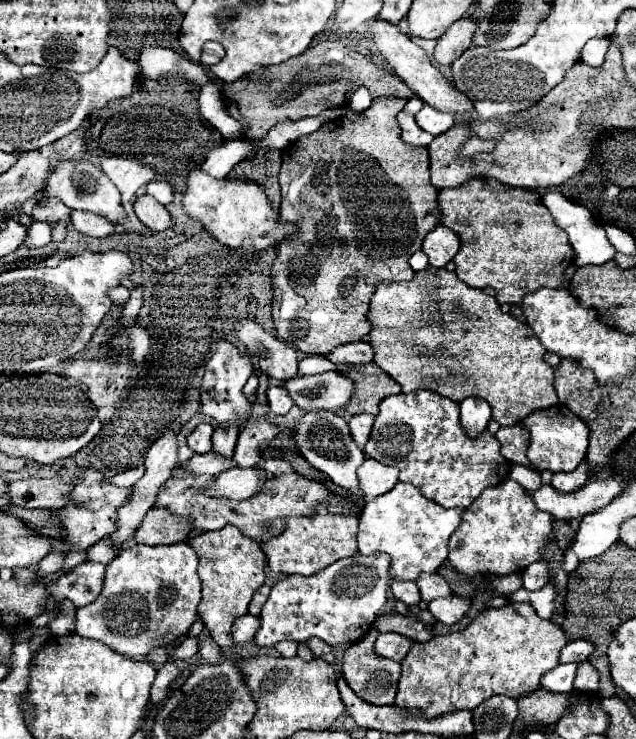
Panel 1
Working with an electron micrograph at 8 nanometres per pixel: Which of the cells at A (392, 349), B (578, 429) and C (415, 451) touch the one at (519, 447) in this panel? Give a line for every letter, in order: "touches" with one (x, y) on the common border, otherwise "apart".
A: touches (510, 426)
B: touches (528, 442)
C: touches (500, 451)

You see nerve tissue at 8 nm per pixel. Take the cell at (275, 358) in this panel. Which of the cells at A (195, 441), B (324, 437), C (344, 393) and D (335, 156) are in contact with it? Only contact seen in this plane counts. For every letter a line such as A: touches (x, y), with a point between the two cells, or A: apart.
A: apart
B: apart
C: touches (293, 379)
D: touches (290, 343)

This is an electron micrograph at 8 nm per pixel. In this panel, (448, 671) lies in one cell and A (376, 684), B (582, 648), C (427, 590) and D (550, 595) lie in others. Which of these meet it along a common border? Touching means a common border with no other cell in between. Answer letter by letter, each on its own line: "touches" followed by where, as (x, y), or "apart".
A: touches (398, 682)
B: touches (559, 652)
C: apart
D: touches (532, 608)

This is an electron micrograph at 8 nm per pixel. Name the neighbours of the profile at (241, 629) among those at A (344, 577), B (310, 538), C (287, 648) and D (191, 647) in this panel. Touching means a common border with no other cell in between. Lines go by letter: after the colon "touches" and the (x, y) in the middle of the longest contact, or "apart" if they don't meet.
A: touches (258, 629)
B: apart
C: apart
D: apart

